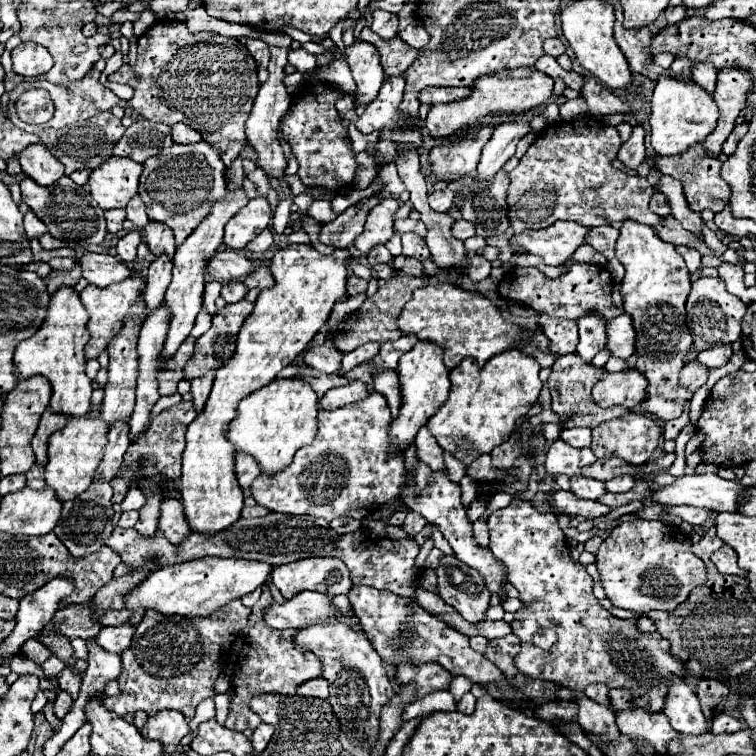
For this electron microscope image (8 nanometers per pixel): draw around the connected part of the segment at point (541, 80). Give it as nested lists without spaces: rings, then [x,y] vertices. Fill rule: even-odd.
[[[520,67],[520,69],[500,69],[494,73],[486,73],[478,77],[470,89],[472,93],[456,103],[438,103],[432,105],[426,119],[426,129],[432,137],[448,139],[458,137],[466,131],[472,121],[488,117],[492,113],[522,113],[528,109],[536,109],[544,105],[552,95],[552,77],[538,71],[536,67]]]

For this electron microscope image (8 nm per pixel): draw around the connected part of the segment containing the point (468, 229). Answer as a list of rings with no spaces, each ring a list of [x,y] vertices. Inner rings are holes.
[[[458,219],[454,225],[452,225],[452,235],[460,241],[468,239],[474,235],[474,225],[470,221],[464,221],[464,219]]]

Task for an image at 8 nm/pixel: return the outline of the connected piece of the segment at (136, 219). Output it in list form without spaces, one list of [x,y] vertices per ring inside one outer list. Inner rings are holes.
[[[132,197],[128,207],[126,207],[126,219],[130,219],[134,225],[138,227],[144,227],[148,223],[148,217],[146,217],[146,205],[144,201],[140,201],[140,197]]]

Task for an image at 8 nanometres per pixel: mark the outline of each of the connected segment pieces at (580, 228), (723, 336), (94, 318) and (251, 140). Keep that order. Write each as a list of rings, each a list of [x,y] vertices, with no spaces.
[[[556,221],[548,229],[520,233],[512,237],[512,247],[524,247],[544,259],[546,265],[564,265],[574,251],[584,245],[590,227],[574,221]]]
[[[700,277],[692,283],[686,313],[688,313],[688,327],[694,337],[694,347],[706,349],[716,343],[734,343],[740,337],[740,321],[746,313],[746,305],[726,291],[722,279]]]
[[[140,275],[140,277],[130,277],[128,281],[120,283],[120,285],[110,285],[108,289],[98,289],[96,285],[88,285],[82,293],[80,293],[80,299],[86,307],[86,311],[90,313],[90,321],[88,321],[88,331],[90,331],[90,341],[84,349],[84,355],[86,359],[98,359],[100,353],[108,347],[108,343],[112,341],[112,337],[116,333],[120,333],[122,329],[122,319],[124,319],[124,313],[128,313],[132,301],[136,301],[136,297],[140,297],[142,289],[146,285],[146,279]]]
[[[270,47],[270,67],[268,67],[268,81],[260,87],[258,91],[258,97],[254,101],[254,107],[252,107],[252,113],[246,121],[246,139],[248,139],[248,145],[252,145],[252,149],[258,153],[258,159],[256,159],[256,167],[264,169],[264,173],[268,175],[268,179],[278,179],[280,181],[280,189],[278,189],[278,201],[282,201],[288,193],[290,193],[290,185],[284,181],[284,169],[286,169],[286,157],[282,153],[282,147],[280,147],[280,141],[278,141],[278,123],[280,123],[280,117],[286,113],[286,109],[290,107],[290,95],[286,93],[286,87],[282,83],[284,79],[284,65],[288,63],[286,55],[288,55],[290,49],[282,49],[282,47]]]

